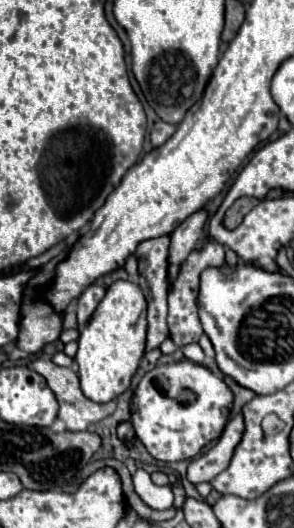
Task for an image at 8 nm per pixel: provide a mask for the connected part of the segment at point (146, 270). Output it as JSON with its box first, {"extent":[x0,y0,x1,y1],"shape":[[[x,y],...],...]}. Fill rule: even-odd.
{"extent":[136,237,168,353],"shape":[[[168,237],[148,239],[140,243],[136,257],[140,267],[138,285],[142,287],[148,299],[148,337],[146,337],[146,353],[156,349],[166,337],[166,295],[168,295],[168,279],[166,279],[166,257],[168,257]]]}

